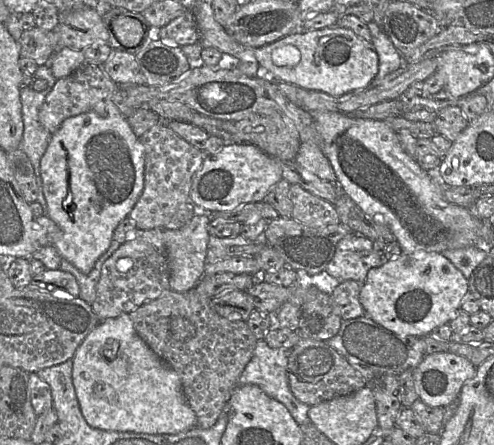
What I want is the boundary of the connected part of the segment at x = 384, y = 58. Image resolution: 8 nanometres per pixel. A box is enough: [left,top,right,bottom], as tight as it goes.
[367,21,403,85]

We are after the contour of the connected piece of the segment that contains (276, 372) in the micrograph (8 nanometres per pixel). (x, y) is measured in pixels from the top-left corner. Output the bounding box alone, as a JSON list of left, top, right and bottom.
[239,340,311,424]

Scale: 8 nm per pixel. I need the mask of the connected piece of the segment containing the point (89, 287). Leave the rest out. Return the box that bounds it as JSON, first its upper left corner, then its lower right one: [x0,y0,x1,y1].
[60,241,121,305]

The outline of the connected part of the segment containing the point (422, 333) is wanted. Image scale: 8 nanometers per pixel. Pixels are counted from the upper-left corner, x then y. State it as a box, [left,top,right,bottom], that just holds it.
[359,251,468,338]

